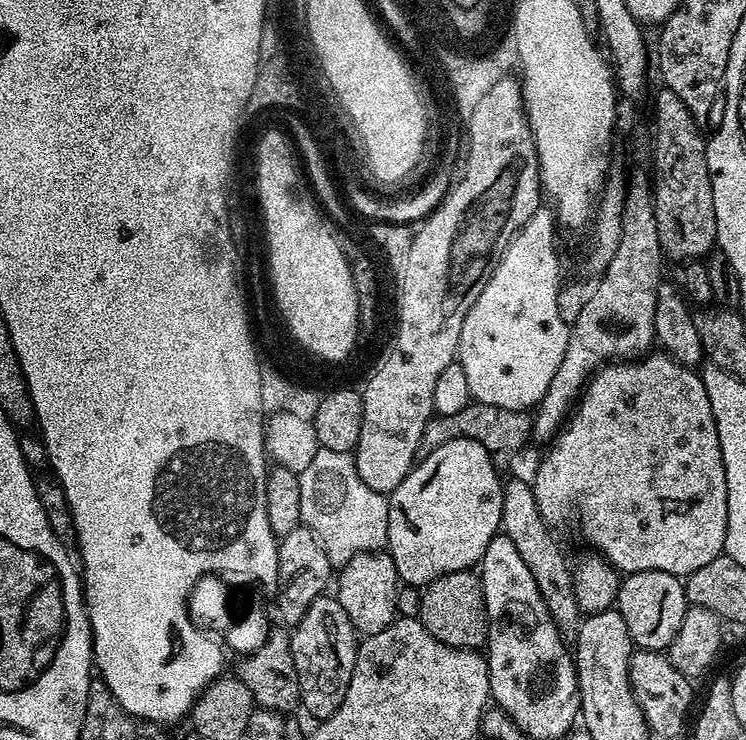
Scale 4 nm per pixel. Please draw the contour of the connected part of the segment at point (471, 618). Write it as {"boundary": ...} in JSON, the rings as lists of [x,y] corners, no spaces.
{"boundary":[[[472,570],[455,572],[423,585],[418,619],[425,630],[434,634],[438,642],[446,642],[446,646],[483,649],[488,639],[488,619],[484,584],[480,581],[479,575]]]}

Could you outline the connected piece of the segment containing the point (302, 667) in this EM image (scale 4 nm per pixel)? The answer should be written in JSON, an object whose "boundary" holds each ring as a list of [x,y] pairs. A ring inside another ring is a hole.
{"boundary":[[[325,594],[310,602],[310,610],[291,629],[294,670],[298,670],[300,704],[317,721],[326,719],[346,698],[350,674],[354,674],[358,633],[348,621],[346,610],[336,601],[335,595]]]}

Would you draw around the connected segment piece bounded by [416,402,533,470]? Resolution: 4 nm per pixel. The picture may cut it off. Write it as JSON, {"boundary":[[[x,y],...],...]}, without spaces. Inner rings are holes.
{"boundary":[[[479,402],[468,404],[466,410],[458,410],[458,414],[433,415],[422,434],[422,442],[418,442],[417,461],[425,460],[427,456],[434,454],[434,450],[438,450],[438,446],[458,438],[466,438],[486,446],[493,464],[497,469],[504,470],[504,467],[527,446],[528,440],[533,439],[532,416],[527,411],[515,412],[502,406],[490,406]]]}

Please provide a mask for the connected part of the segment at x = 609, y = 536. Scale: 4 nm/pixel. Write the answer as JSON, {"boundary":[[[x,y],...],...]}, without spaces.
{"boundary":[[[645,354],[635,360],[613,362],[596,369],[592,379],[584,386],[565,425],[547,445],[548,453],[536,468],[536,477],[530,483],[542,518],[553,529],[563,524],[584,524],[584,536],[593,544],[617,573],[627,574],[642,570],[662,570],[666,574],[686,578],[698,566],[714,562],[724,552],[724,539],[728,525],[728,491],[726,490],[726,466],[722,462],[722,450],[718,442],[718,426],[714,422],[714,410],[710,410],[710,398],[706,394],[704,377],[695,367],[679,364],[673,356]]]}

